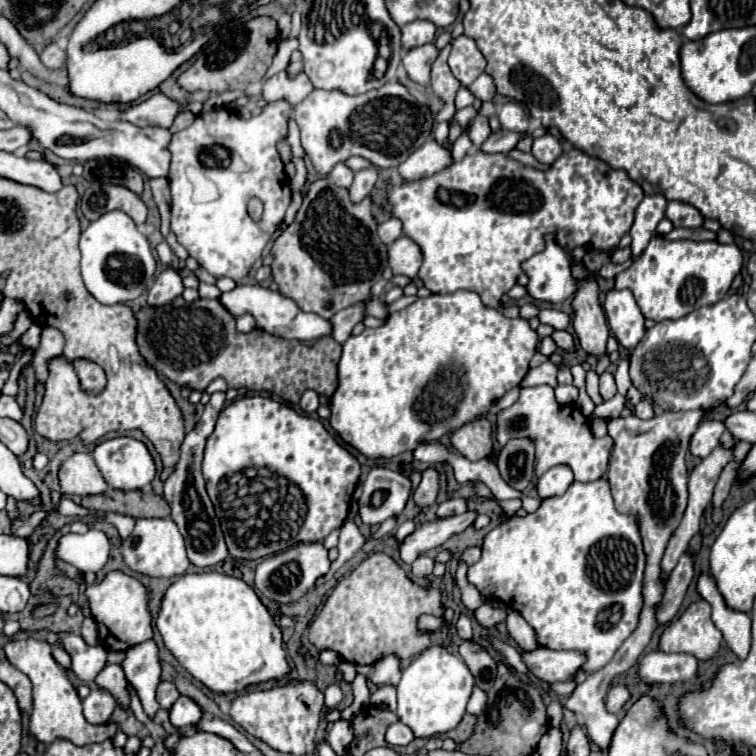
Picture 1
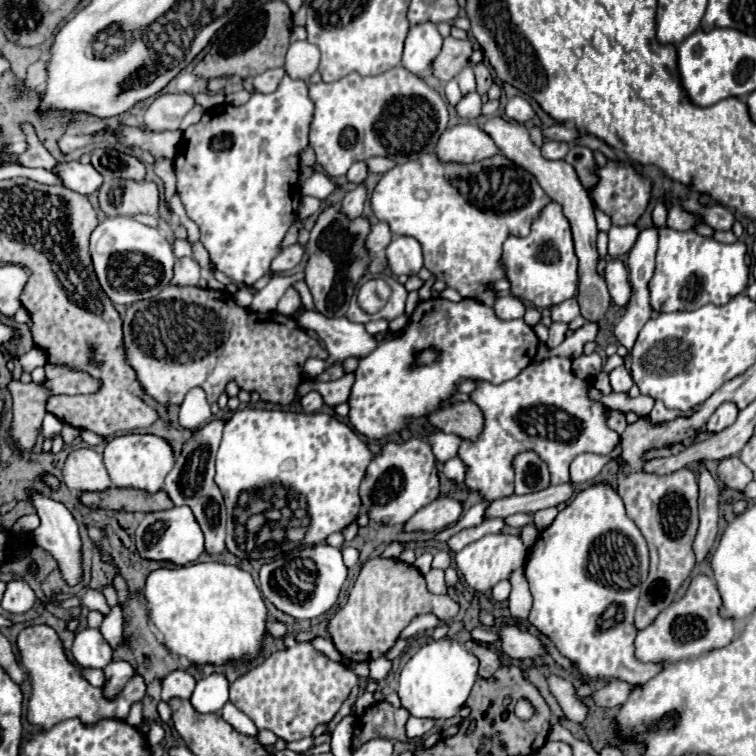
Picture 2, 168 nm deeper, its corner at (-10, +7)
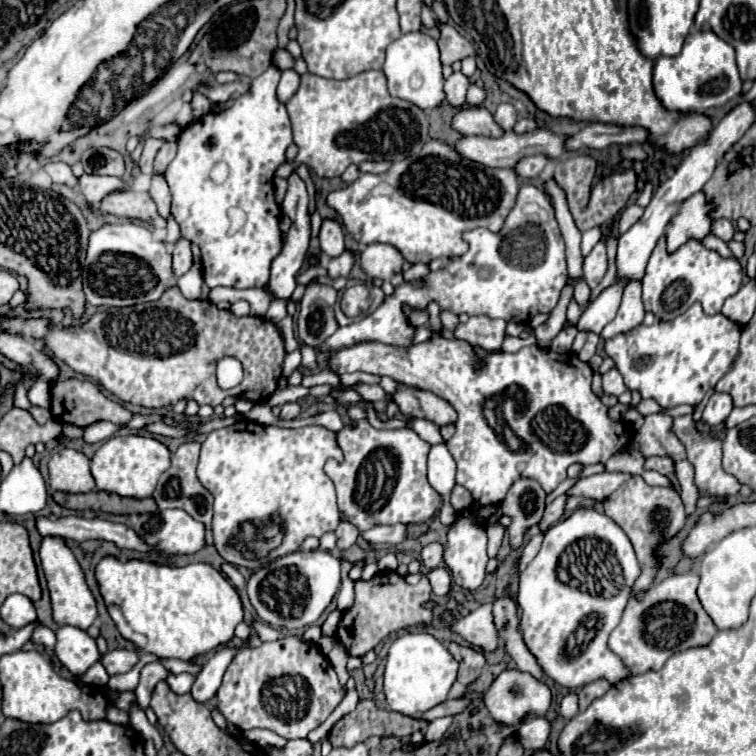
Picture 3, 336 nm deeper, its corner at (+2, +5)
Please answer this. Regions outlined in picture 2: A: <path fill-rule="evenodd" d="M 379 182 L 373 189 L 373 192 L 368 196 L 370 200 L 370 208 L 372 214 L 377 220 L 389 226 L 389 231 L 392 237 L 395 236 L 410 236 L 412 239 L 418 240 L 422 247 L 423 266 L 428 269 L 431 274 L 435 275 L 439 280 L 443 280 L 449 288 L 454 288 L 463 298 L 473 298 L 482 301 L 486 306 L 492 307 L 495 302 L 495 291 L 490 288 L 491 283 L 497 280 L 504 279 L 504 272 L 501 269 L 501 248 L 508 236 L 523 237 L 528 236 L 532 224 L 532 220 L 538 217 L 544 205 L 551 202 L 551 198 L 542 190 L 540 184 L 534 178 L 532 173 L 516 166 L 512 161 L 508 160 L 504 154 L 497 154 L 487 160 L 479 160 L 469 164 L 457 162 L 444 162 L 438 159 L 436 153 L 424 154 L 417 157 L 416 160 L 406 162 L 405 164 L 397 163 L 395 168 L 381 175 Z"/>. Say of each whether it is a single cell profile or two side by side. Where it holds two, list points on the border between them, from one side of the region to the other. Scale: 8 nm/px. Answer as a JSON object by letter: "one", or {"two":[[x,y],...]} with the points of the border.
{"A":"one"}

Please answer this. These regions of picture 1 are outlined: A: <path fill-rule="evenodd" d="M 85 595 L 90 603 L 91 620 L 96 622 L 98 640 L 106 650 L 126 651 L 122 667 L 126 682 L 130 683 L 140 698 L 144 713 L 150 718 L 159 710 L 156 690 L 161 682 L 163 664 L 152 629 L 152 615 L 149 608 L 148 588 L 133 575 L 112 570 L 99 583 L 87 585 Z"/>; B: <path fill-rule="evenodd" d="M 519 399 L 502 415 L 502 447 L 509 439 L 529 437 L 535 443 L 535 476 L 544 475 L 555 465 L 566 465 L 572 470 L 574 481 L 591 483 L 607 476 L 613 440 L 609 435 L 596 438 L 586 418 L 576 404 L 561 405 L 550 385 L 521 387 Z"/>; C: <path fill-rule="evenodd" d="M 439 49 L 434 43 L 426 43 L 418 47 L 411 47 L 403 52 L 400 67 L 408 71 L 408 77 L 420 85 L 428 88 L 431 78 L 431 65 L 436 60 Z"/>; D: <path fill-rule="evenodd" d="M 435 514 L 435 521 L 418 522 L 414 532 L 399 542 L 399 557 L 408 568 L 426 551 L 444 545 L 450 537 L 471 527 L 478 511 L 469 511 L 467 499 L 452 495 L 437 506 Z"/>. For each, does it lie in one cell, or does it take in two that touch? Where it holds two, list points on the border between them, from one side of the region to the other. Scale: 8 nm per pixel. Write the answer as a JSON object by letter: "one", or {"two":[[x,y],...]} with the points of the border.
{"A":{"two":[[152,640],[140,642],[131,646],[126,651]]},"B":"one","C":"one","D":{"two":[[468,510],[464,513],[437,518]]}}

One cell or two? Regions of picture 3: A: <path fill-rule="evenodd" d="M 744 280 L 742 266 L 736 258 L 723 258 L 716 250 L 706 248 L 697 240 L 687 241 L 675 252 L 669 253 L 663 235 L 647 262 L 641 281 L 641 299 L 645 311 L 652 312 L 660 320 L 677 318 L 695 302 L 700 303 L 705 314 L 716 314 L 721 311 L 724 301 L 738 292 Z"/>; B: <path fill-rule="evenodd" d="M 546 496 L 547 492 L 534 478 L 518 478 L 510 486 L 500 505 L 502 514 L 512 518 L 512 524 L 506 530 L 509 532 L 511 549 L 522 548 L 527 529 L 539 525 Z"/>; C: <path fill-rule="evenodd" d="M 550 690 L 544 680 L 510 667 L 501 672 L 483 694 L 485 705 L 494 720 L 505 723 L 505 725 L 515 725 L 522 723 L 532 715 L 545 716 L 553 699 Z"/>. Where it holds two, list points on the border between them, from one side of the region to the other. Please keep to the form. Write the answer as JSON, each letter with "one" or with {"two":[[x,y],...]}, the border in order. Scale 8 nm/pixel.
{"A":"one","B":"one","C":"one"}

